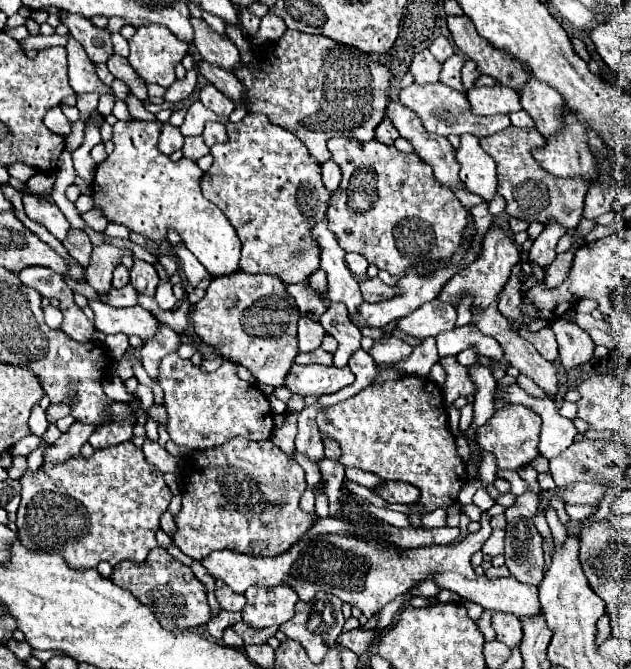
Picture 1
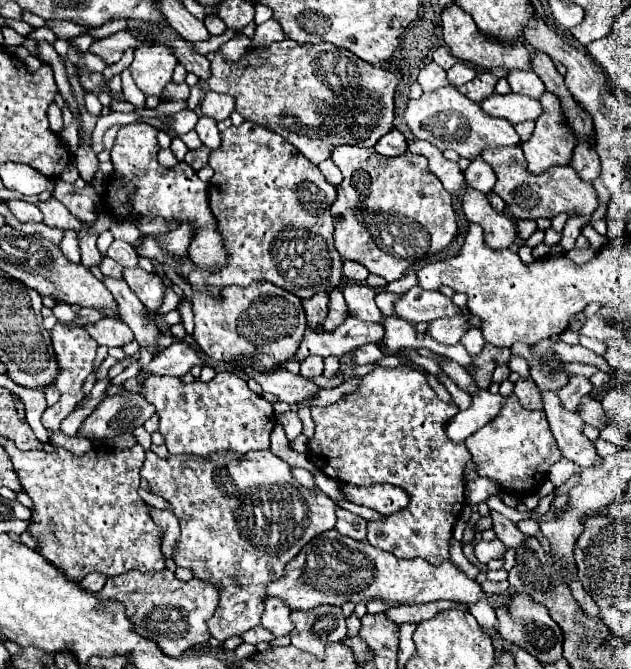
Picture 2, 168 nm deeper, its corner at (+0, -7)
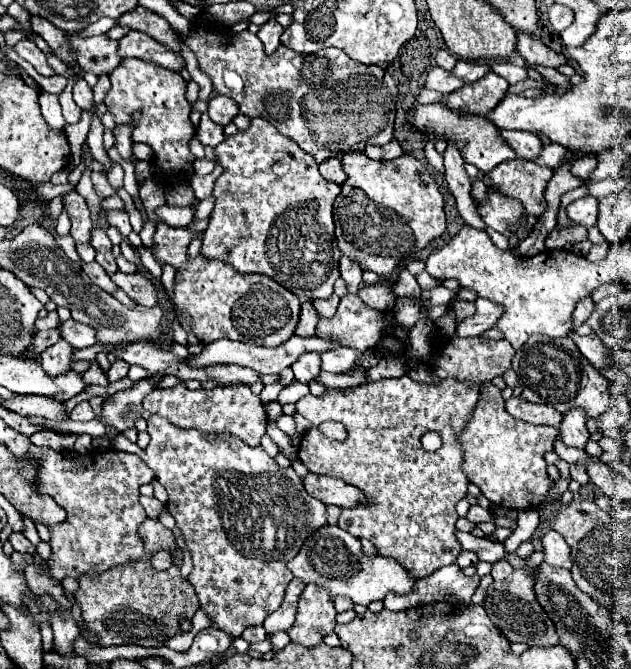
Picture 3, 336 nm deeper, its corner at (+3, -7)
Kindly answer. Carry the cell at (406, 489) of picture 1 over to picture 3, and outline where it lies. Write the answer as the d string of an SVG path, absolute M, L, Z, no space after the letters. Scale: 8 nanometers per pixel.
M309 472L303 478L303 486L311 496L319 498L325 504L335 504L341 508L355 508L355 506L369 504L367 496L363 496L363 492L359 492L359 488L355 488L343 480L337 480L337 478L327 478L327 476Z

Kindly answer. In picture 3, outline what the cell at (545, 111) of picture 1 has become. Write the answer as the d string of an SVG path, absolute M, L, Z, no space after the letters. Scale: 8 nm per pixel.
M509 60L493 62L491 68L493 68L495 74L499 74L501 78L505 78L509 84L517 84L517 82L527 80L527 70L525 70L525 66L517 64L517 62L509 62Z

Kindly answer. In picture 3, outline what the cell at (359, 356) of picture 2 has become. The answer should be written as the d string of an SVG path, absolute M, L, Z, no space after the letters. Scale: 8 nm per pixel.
M335 348L321 354L321 370L325 372L349 372L363 352L355 352L355 348Z

